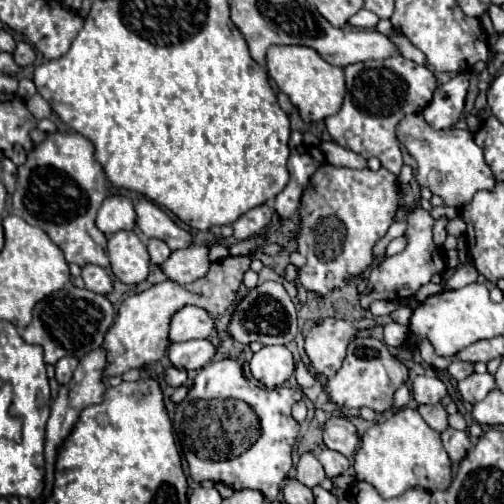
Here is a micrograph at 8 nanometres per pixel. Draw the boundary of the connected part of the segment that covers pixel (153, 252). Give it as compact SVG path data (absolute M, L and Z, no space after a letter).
M150 238L150 240L146 242L146 246L148 246L148 252L150 252L150 260L152 260L154 264L162 264L162 262L170 256L170 248L168 248L168 244L162 242L162 240Z

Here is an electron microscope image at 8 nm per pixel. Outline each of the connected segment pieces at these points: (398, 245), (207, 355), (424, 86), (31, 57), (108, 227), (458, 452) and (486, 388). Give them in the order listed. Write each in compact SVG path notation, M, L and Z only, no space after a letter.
M404 234L404 236L400 236L400 238L394 238L394 240L390 240L390 244L386 246L386 252L384 252L384 256L386 256L386 258L390 258L390 256L394 256L394 254L402 252L402 250L406 248L406 244L408 244L408 236L406 236L406 234Z
M188 340L180 344L170 344L168 358L172 366L184 370L200 370L216 354L216 346L210 340Z
M394 56L388 60L368 60L350 64L346 72L346 98L338 114L326 118L328 134L340 146L354 150L364 158L376 156L384 168L400 174L402 150L396 136L396 126L406 114L422 112L432 100L436 90L436 76L428 66L418 66L404 56Z
M18 42L16 52L14 52L14 62L16 62L20 68L26 68L26 66L34 64L34 60L36 60L34 48L32 48L28 42Z
M108 196L104 198L98 216L96 216L96 226L102 230L106 236L118 232L118 230L134 230L134 208L132 200L126 196Z
M446 428L442 432L442 444L448 452L448 456L452 458L452 462L460 462L462 456L466 456L466 452L472 448L470 436L462 430L454 430L454 428Z
M474 372L466 380L460 380L458 382L458 390L460 390L464 402L470 402L470 404L480 402L494 388L496 388L494 376L490 376L488 372L486 374L476 374Z

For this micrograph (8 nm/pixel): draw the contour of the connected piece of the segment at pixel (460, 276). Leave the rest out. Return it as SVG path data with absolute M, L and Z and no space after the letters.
M466 264L460 270L456 270L456 274L450 280L446 280L446 288L458 290L458 288L464 288L464 286L476 282L476 280L478 280L478 270L472 264Z

